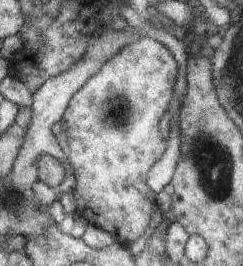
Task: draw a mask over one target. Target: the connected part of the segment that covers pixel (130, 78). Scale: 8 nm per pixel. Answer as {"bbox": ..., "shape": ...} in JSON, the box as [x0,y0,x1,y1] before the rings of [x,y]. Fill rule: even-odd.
{"bbox":[51,36,177,247],"shape":[[[147,36],[129,42],[73,94],[63,118],[51,127],[75,174],[76,185],[72,193],[76,212],[83,220],[93,221],[117,236],[125,246],[131,247],[132,242],[143,236],[151,221],[151,214],[158,209],[155,193],[147,185],[146,178],[149,168],[163,156],[167,148],[168,139],[160,133],[159,122],[168,110],[177,73],[177,62],[161,42]]]}

